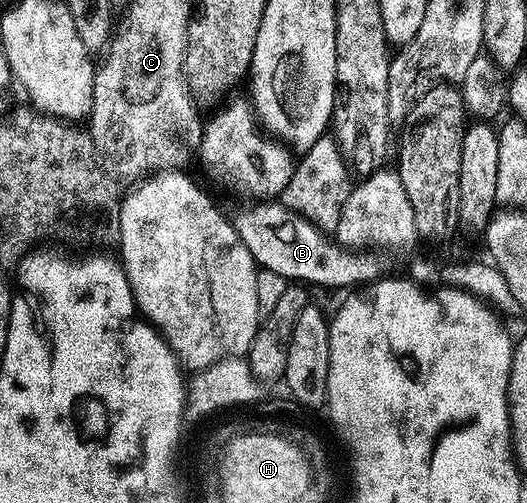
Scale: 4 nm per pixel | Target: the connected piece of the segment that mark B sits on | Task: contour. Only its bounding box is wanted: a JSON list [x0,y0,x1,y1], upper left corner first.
[231,201,389,289]

